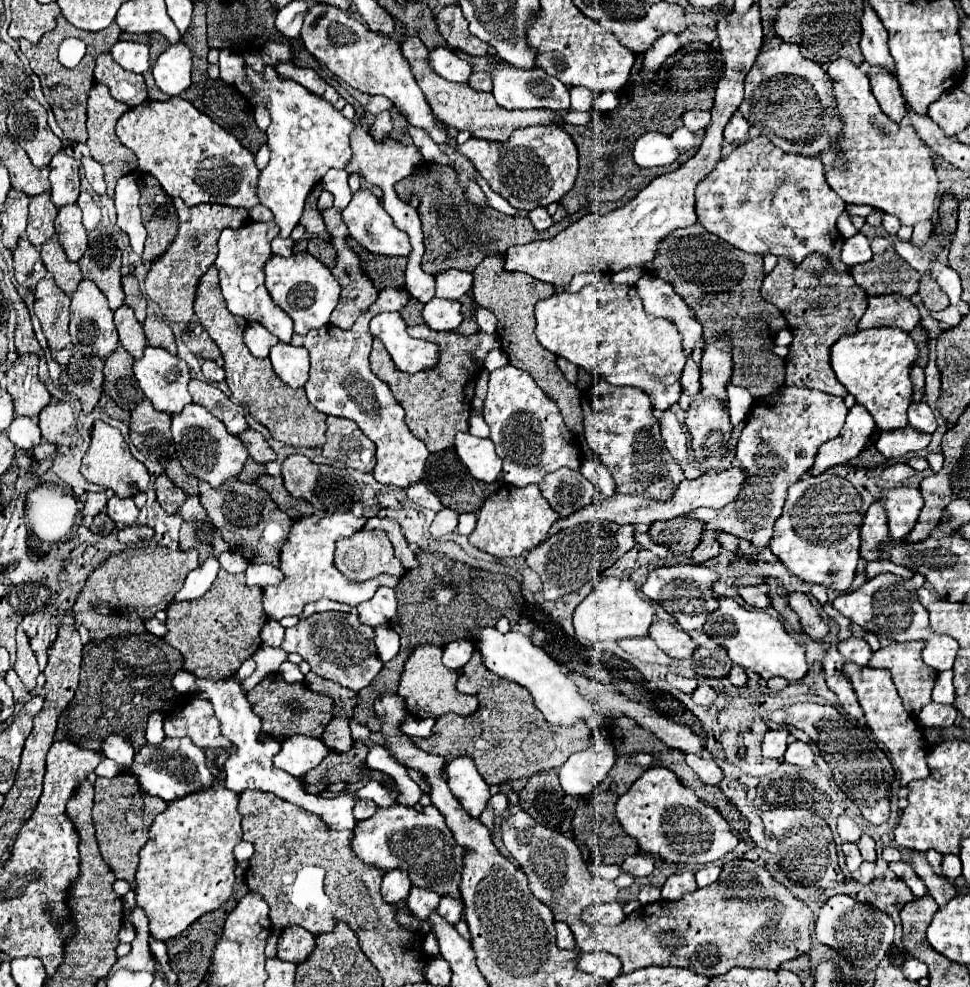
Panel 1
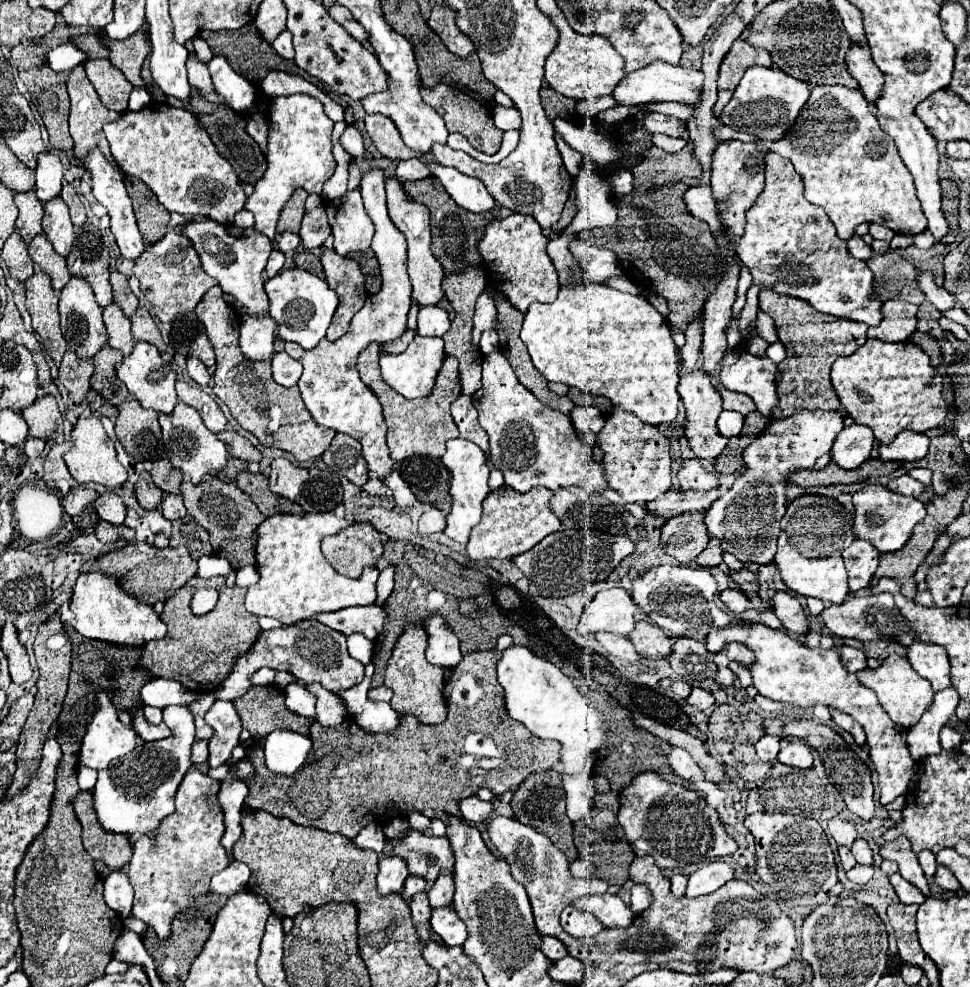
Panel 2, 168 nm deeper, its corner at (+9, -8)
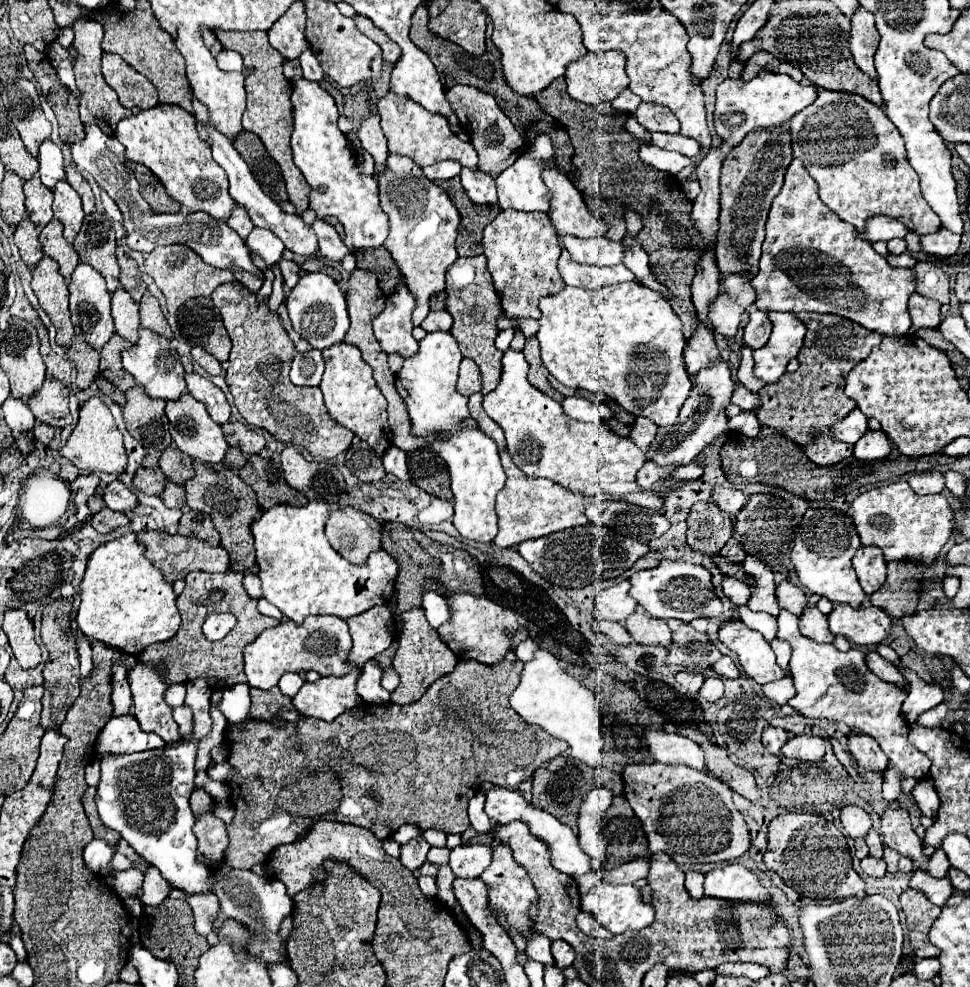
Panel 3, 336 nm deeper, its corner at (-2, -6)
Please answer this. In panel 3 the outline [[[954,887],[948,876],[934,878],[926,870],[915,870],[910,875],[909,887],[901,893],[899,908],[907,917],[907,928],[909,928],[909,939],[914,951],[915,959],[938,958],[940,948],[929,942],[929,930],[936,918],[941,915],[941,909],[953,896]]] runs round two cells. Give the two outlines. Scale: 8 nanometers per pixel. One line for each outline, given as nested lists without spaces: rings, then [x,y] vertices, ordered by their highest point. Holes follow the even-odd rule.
[[[915,870],[910,875],[909,887],[919,889],[932,904],[943,907],[953,896],[954,887],[948,876],[934,878],[926,870]]]
[[[907,887],[900,897],[899,908],[907,917],[908,936],[914,958],[938,958],[940,948],[929,942],[929,930],[941,915],[942,907],[935,906],[921,890],[911,887]]]

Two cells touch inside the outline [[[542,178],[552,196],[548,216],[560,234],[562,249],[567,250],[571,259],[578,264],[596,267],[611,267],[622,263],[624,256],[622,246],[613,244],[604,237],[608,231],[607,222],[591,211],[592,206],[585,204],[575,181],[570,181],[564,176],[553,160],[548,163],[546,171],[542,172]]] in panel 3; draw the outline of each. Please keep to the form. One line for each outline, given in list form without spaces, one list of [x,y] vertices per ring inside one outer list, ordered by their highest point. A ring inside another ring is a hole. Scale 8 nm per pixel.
[[[552,160],[546,171],[542,172],[543,181],[551,193],[550,211],[548,213],[560,237],[571,235],[577,238],[602,238],[607,234],[607,222],[591,211],[592,206],[585,204],[582,194],[576,188],[575,181],[570,181]]]
[[[564,235],[561,238],[562,249],[567,250],[571,259],[578,264],[596,267],[611,267],[623,261],[623,248],[613,244],[606,237],[602,238],[577,238]]]

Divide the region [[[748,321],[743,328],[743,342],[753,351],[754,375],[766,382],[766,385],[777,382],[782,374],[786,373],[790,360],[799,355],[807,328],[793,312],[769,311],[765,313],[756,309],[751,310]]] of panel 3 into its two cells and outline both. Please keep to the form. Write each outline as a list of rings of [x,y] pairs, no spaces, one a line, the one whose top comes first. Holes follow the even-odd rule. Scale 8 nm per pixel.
[[[758,309],[751,310],[748,321],[743,328],[743,342],[754,351],[761,348],[769,340],[772,325],[768,319],[768,313]]]
[[[769,311],[772,325],[769,340],[753,351],[754,375],[766,385],[777,382],[786,373],[787,364],[799,355],[807,328],[793,312]]]

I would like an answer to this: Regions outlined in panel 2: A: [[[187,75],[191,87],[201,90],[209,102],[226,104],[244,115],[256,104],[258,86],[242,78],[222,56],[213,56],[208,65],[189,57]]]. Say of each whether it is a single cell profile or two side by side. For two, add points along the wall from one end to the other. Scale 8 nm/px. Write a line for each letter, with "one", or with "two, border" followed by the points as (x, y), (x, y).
A: two, border (208, 65), (207, 68), (213, 89), (226, 103)

